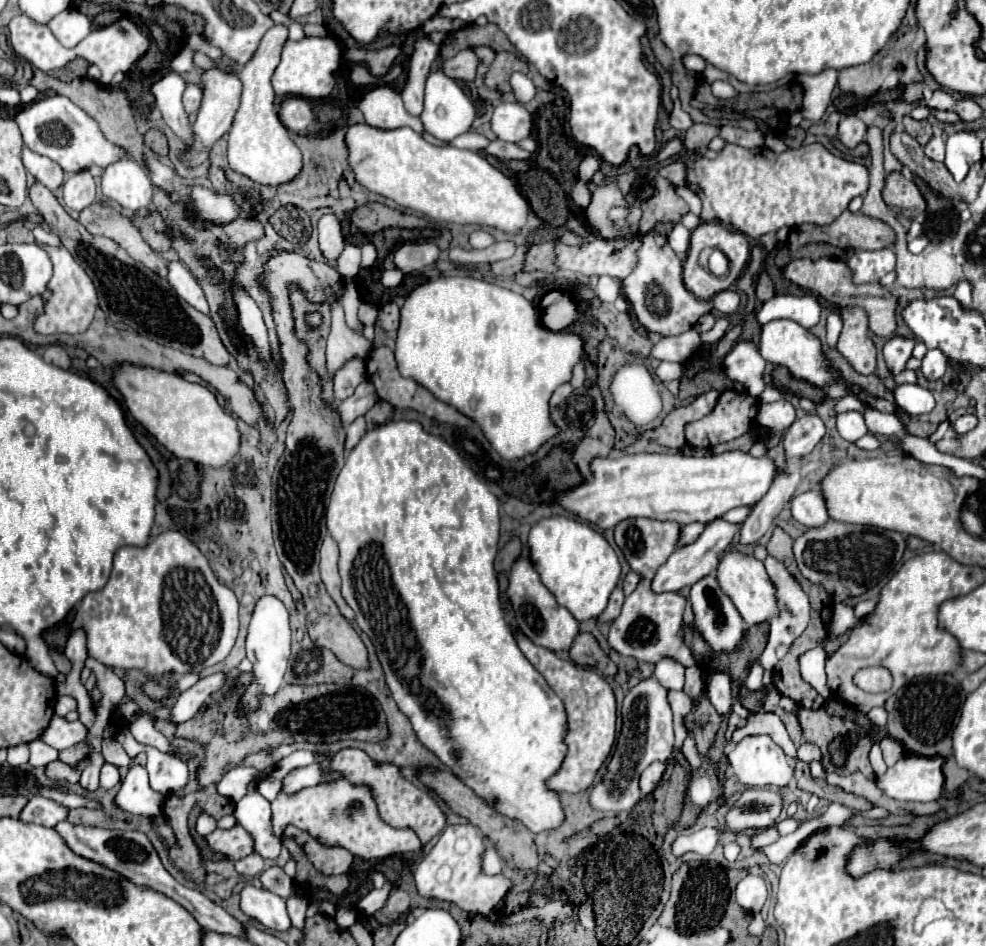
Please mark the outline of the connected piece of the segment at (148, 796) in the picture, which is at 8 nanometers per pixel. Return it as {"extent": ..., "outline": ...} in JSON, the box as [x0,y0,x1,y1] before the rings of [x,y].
{"extent":[114,765,164,817],"outline":[[[140,765],[130,767],[118,795],[114,797],[114,805],[120,811],[132,815],[144,815],[144,817],[158,817],[162,813],[162,801],[164,795],[156,793],[150,787],[148,773]]]}

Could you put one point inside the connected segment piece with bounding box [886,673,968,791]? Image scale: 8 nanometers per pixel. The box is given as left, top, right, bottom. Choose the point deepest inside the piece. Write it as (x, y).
(922, 714)

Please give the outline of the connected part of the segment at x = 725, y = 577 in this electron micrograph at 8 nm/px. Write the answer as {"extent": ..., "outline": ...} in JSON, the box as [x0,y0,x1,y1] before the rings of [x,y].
{"extent":[716,549,778,627],"outline":[[[726,549],[726,553],[722,553],[722,557],[718,559],[716,579],[720,583],[720,589],[732,599],[734,607],[738,609],[742,619],[748,623],[748,627],[758,625],[778,613],[776,601],[774,601],[774,587],[766,575],[762,561],[758,561],[756,557],[744,555],[736,549]]]}

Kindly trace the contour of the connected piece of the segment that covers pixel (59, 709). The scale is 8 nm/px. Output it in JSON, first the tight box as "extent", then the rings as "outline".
{"extent":[56,695,76,717],"outline":[[[60,695],[56,699],[56,715],[58,717],[66,717],[66,713],[70,713],[74,709],[76,709],[76,701],[70,695]]]}

